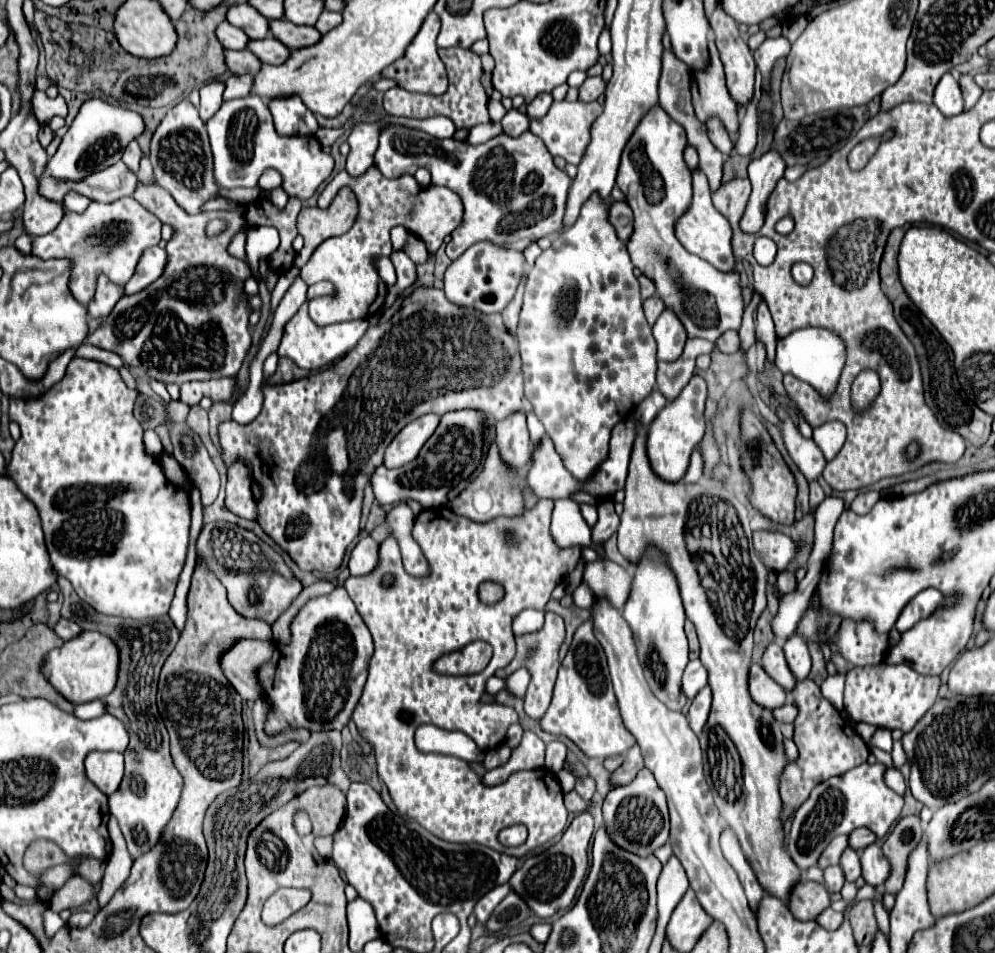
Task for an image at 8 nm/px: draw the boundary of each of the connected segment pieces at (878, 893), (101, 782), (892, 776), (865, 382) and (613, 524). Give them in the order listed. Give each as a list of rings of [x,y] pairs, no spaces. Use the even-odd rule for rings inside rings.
[[[865,884],[863,887],[858,889],[855,899],[853,899],[851,903],[847,903],[847,907],[851,907],[853,903],[857,903],[857,901],[863,899],[875,899],[883,904],[883,891],[877,887]]]
[[[93,751],[85,757],[85,773],[105,795],[117,791],[123,779],[123,755],[111,751]]]
[[[887,769],[887,773],[885,773],[885,783],[893,789],[893,791],[897,791],[899,795],[904,795],[906,791],[906,781],[899,771],[899,769]]]
[[[863,371],[853,383],[853,405],[865,409],[879,393],[879,377],[875,371]]]
[[[609,501],[601,503],[597,507],[597,511],[599,511],[599,521],[593,527],[593,541],[595,543],[597,541],[607,541],[617,531],[617,527],[619,527],[619,515],[615,513],[613,503],[609,503]]]

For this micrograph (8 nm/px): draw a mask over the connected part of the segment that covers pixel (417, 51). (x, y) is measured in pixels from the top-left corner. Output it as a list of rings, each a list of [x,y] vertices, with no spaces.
[[[431,11],[431,13],[425,17],[425,21],[423,21],[419,33],[415,35],[415,39],[409,43],[409,49],[405,49],[405,57],[401,57],[401,59],[397,59],[393,65],[385,67],[385,69],[381,71],[381,77],[393,79],[399,87],[403,87],[403,89],[409,91],[409,93],[443,95],[445,89],[447,89],[447,73],[445,73],[443,61],[441,61],[439,55],[437,55],[437,43],[435,43],[437,33],[439,33],[439,25],[441,25],[441,21],[439,21],[437,13]]]

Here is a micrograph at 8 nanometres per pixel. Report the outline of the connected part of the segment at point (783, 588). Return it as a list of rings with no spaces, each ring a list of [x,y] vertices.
[[[779,571],[777,573],[777,583],[775,583],[779,593],[789,593],[795,589],[795,575],[791,571]]]

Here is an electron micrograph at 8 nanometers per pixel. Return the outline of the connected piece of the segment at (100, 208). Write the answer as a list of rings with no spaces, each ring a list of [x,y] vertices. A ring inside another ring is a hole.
[[[121,197],[113,203],[91,203],[83,213],[65,213],[57,229],[35,237],[33,255],[73,259],[69,291],[81,305],[87,305],[95,295],[99,275],[107,275],[115,285],[125,285],[133,277],[141,253],[159,241],[161,221],[133,197]]]

